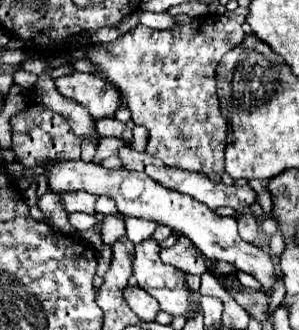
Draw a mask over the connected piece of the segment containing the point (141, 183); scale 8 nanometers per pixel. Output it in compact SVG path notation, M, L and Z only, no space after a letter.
M50 161L46 163L46 177L48 177L48 187L54 193L68 193L68 191L88 191L92 195L108 195L116 201L116 207L120 213L138 217L138 219L148 219L156 221L162 225L168 225L176 231L182 231L200 251L204 257L212 261L226 261L234 265L236 269L254 275L264 291L274 291L276 289L276 267L264 251L260 251L256 245L246 243L236 229L236 219L232 217L220 217L206 205L200 205L198 201L192 201L192 197L166 189L162 185L156 185L146 173L138 171L128 171L128 169L106 169L96 163L84 163L84 161Z

